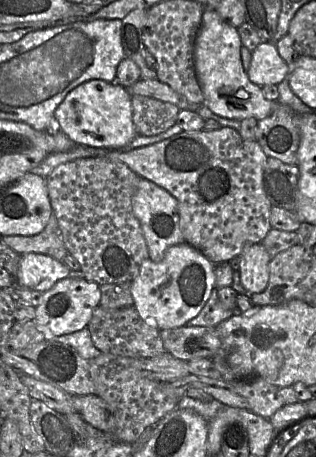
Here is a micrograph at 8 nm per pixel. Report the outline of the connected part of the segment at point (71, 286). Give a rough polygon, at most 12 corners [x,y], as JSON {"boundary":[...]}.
{"boundary":[[67,277],[42,293],[34,318],[49,336],[87,327],[100,285]]}

